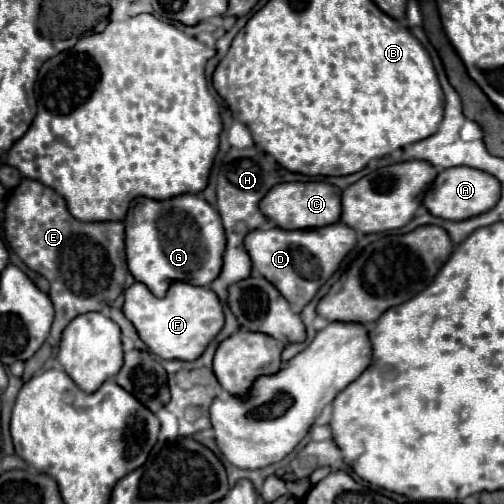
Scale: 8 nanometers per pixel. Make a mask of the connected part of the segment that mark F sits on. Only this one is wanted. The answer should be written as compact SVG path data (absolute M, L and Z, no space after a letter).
M134 282L124 290L122 312L132 322L148 350L164 360L198 358L224 324L218 296L208 286L192 286L188 282L174 282L164 298L156 298L142 282Z

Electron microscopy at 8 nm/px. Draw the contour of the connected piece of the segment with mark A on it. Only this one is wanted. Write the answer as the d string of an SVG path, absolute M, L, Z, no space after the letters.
M468 166L458 168L446 168L438 172L438 176L432 182L432 188L424 196L424 208L444 220L466 220L472 216L478 216L494 206L498 202L498 180L490 178L490 174L482 174L482 170L470 170Z

